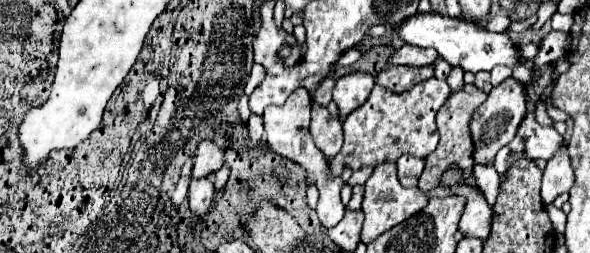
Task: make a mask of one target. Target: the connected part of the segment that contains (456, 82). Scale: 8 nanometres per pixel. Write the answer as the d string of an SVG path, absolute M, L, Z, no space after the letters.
M452 67L450 75L448 75L448 79L446 79L446 83L450 85L450 89L452 89L452 91L456 91L456 89L460 89L460 87L464 85L462 75L464 75L464 71L460 71L460 67Z

